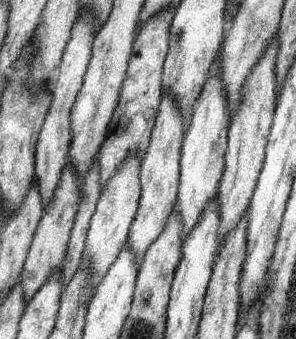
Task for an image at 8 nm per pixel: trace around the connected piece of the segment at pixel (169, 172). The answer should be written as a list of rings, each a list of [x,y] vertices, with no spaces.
[[[165,91],[161,95],[148,146],[139,164],[139,199],[134,218],[130,223],[125,244],[135,255],[135,265],[139,267],[145,250],[156,240],[168,215],[173,212],[179,179],[179,152],[184,128],[173,97]]]

